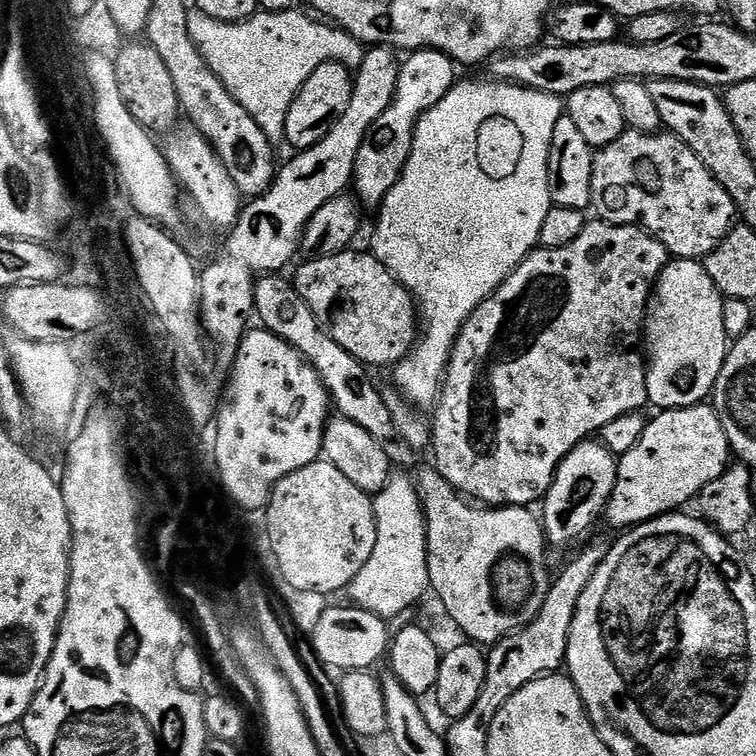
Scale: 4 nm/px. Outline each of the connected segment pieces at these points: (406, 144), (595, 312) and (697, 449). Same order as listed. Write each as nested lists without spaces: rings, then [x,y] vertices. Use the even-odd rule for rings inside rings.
[[[422,48],[403,57],[392,104],[384,111],[382,118],[378,118],[370,126],[362,142],[362,150],[358,150],[352,184],[356,199],[365,209],[379,209],[386,194],[390,194],[390,190],[404,173],[414,142],[416,121],[422,118],[426,110],[438,106],[438,102],[446,98],[446,94],[458,82],[456,71],[458,68],[454,61],[436,48]]]
[[[596,218],[585,223],[582,234],[578,234],[578,238],[574,238],[574,242],[570,242],[570,246],[562,246],[561,248],[541,248],[537,247],[523,260],[519,266],[512,271],[506,278],[506,282],[502,282],[502,286],[498,286],[498,290],[494,294],[490,294],[490,298],[486,298],[486,302],[482,302],[482,306],[478,306],[478,310],[474,310],[474,314],[470,314],[468,321],[462,326],[462,330],[458,334],[458,338],[452,347],[452,356],[448,359],[448,371],[444,377],[440,399],[435,405],[434,413],[436,417],[430,420],[430,448],[436,451],[436,460],[434,460],[435,468],[440,471],[442,476],[446,478],[446,482],[450,482],[450,486],[455,492],[467,498],[472,502],[479,502],[484,506],[493,508],[502,508],[511,506],[514,508],[523,508],[532,506],[532,503],[543,501],[548,495],[552,479],[556,477],[556,472],[560,469],[560,463],[570,454],[570,450],[574,450],[580,444],[585,443],[589,438],[595,437],[610,422],[614,422],[614,418],[622,418],[622,414],[627,412],[641,411],[648,404],[648,369],[646,367],[646,356],[642,351],[642,333],[644,331],[644,313],[648,311],[648,300],[652,296],[652,289],[656,286],[656,279],[660,276],[660,271],[668,264],[670,253],[668,247],[662,242],[658,242],[653,238],[650,232],[635,227],[630,224],[606,224],[603,220]]]
[[[711,403],[695,404],[689,408],[660,410],[655,415],[653,420],[651,417],[645,423],[642,438],[638,438],[636,445],[631,450],[626,450],[624,456],[619,457],[616,485],[603,514],[603,519],[608,520],[610,527],[620,528],[616,530],[635,528],[638,524],[645,524],[647,520],[667,516],[683,509],[680,508],[683,504],[688,504],[691,500],[693,503],[699,497],[700,491],[711,480],[723,476],[729,467],[730,449],[726,430]]]

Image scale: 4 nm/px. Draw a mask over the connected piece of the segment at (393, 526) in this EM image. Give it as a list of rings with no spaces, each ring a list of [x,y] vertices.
[[[397,475],[389,479],[382,491],[375,493],[376,545],[374,554],[358,570],[346,589],[347,598],[355,607],[364,608],[383,618],[400,616],[412,608],[429,591],[428,526],[424,507],[411,479]]]

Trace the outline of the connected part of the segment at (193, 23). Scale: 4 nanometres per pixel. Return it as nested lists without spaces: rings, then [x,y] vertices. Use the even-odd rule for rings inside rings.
[[[192,10],[188,13],[190,38],[206,58],[206,66],[222,78],[226,90],[241,104],[269,134],[279,133],[286,122],[288,107],[300,88],[326,62],[333,60],[345,64],[350,70],[364,61],[365,45],[355,40],[342,28],[323,19],[311,20],[299,10],[291,12],[265,12],[263,10],[237,24],[214,22],[206,14]]]

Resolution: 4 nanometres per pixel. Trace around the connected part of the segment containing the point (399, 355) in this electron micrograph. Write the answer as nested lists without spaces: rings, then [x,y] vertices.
[[[345,250],[332,256],[308,258],[296,272],[296,293],[314,310],[318,322],[358,362],[369,369],[401,364],[416,347],[418,309],[412,294],[396,283],[394,274],[371,251]]]

